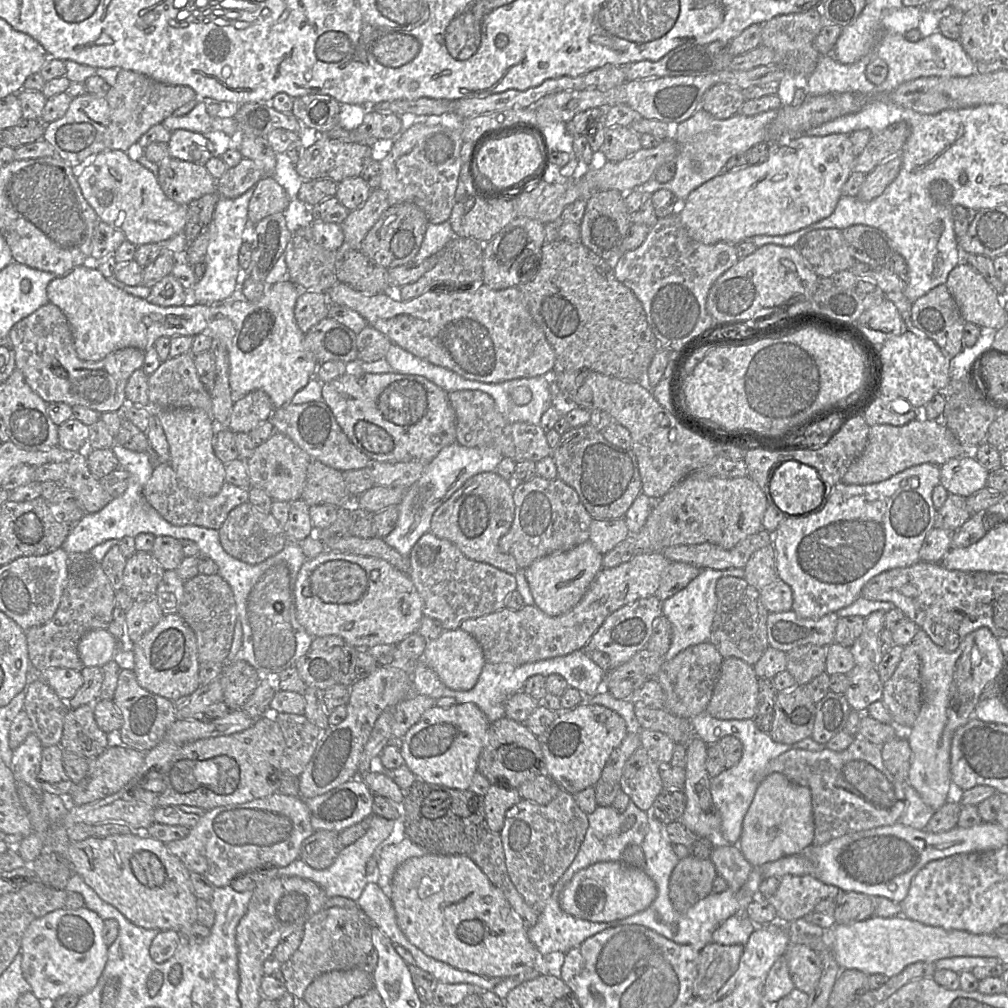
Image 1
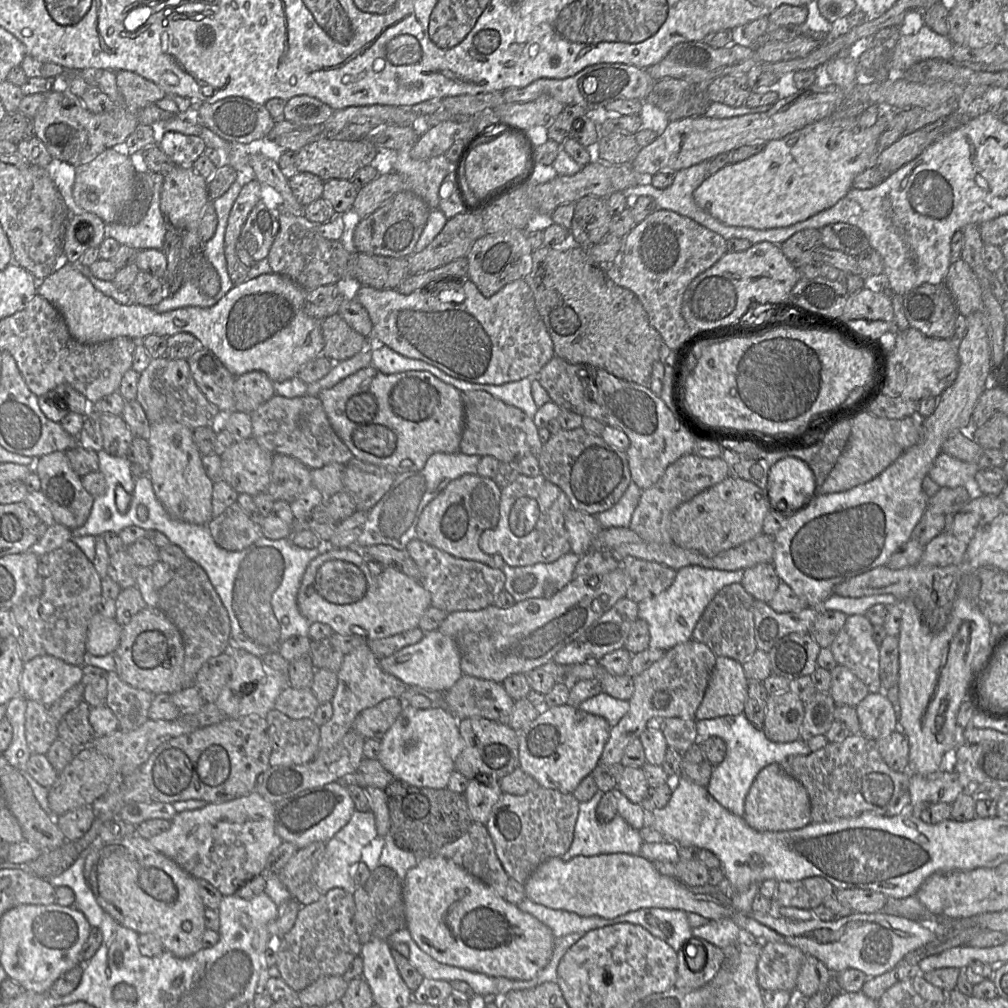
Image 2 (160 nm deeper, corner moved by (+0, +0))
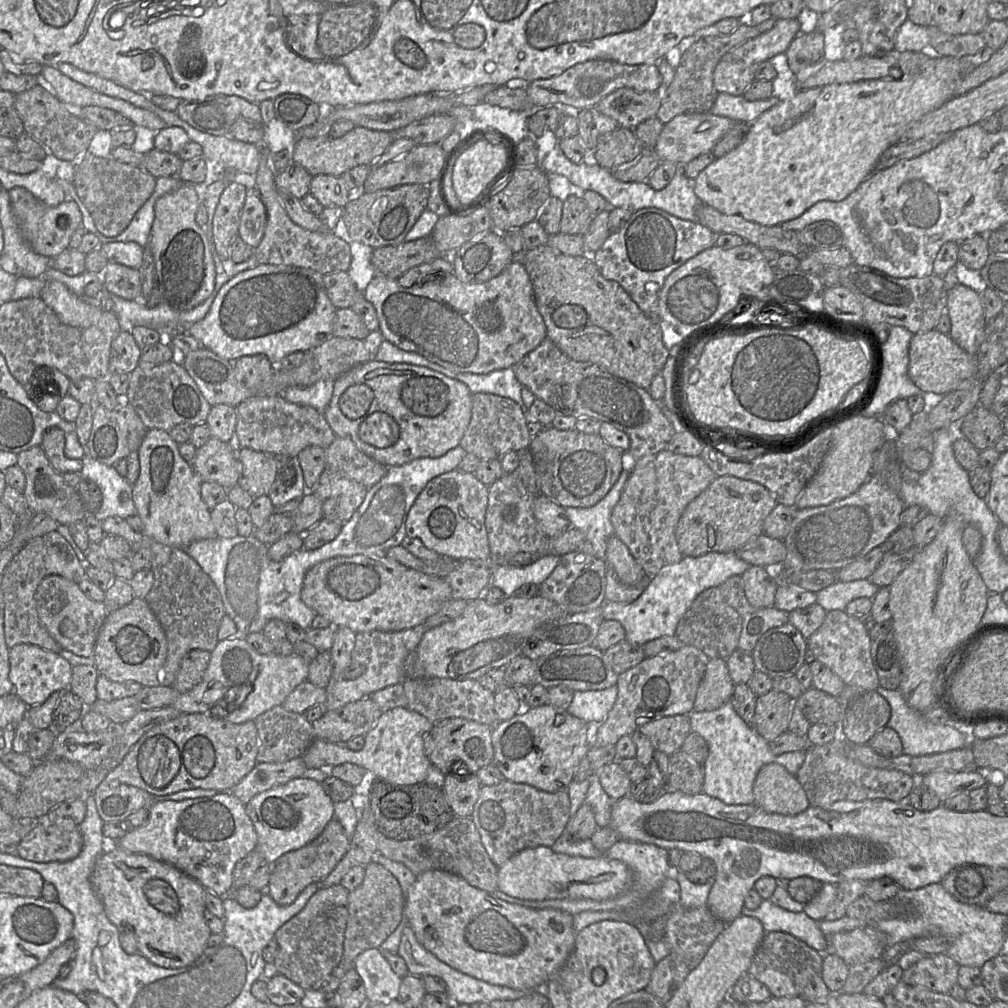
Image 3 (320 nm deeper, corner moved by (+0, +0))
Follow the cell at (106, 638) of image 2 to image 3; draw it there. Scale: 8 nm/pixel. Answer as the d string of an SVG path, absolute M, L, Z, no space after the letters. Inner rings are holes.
M48 575L35 593L38 618L51 637L62 647L78 656L91 657L98 633L109 613L103 602L88 598L78 584L58 575Z

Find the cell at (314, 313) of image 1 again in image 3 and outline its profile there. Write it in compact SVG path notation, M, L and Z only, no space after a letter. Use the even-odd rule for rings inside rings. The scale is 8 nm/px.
M345 271L325 275L324 285L332 304L337 309L351 309L364 298L364 293L357 289Z

